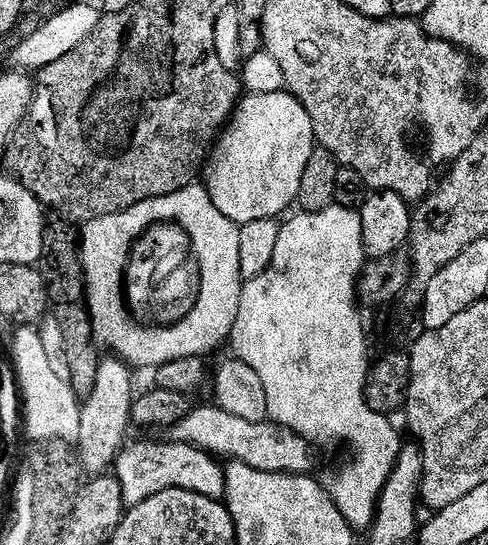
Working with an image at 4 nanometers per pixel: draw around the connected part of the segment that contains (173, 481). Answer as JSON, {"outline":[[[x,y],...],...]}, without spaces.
{"outline":[[[151,440],[148,444],[128,443],[120,452],[113,465],[113,475],[121,482],[124,505],[134,506],[161,494],[161,490],[180,488],[205,494],[205,498],[223,500],[227,495],[227,473],[224,465],[210,452],[194,448],[192,444],[166,442],[158,444]]]}

